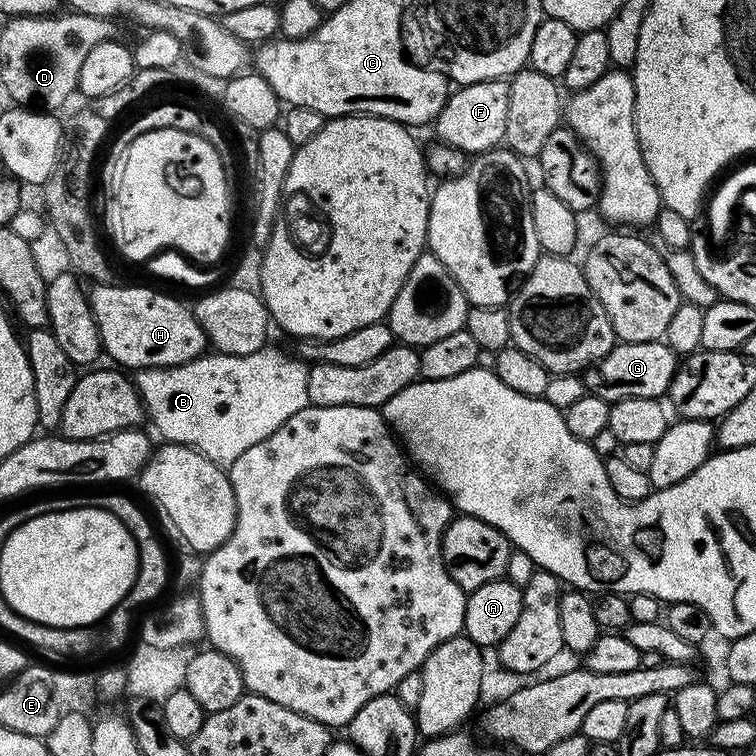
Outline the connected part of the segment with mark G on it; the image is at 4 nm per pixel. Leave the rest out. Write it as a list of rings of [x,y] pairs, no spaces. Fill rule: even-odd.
[[[617,342],[597,364],[584,369],[584,387],[589,393],[609,402],[622,398],[660,398],[665,395],[678,367],[678,353],[668,344],[654,342]]]

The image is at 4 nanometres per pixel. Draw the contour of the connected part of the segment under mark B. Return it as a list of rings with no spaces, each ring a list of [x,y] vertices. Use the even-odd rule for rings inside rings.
[[[273,346],[245,356],[205,354],[196,360],[173,368],[146,368],[134,376],[136,391],[144,401],[147,419],[164,435],[169,444],[185,444],[196,448],[206,458],[221,466],[230,466],[250,446],[258,446],[262,438],[270,438],[286,418],[294,418],[298,410],[309,407],[306,378],[309,365],[295,355],[287,356]]]

